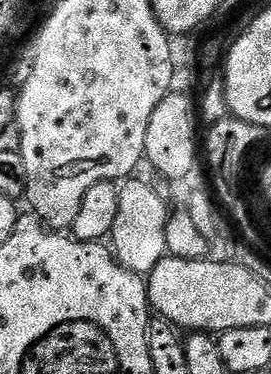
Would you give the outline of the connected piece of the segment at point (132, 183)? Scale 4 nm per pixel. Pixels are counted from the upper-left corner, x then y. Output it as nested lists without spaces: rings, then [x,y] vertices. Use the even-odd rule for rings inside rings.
[[[135,179],[127,180],[119,188],[118,194],[120,195],[120,211],[116,211],[112,252],[125,269],[131,269],[133,273],[148,275],[154,270],[156,263],[160,263],[162,258],[167,256],[168,202],[160,198],[148,183],[138,182]]]

